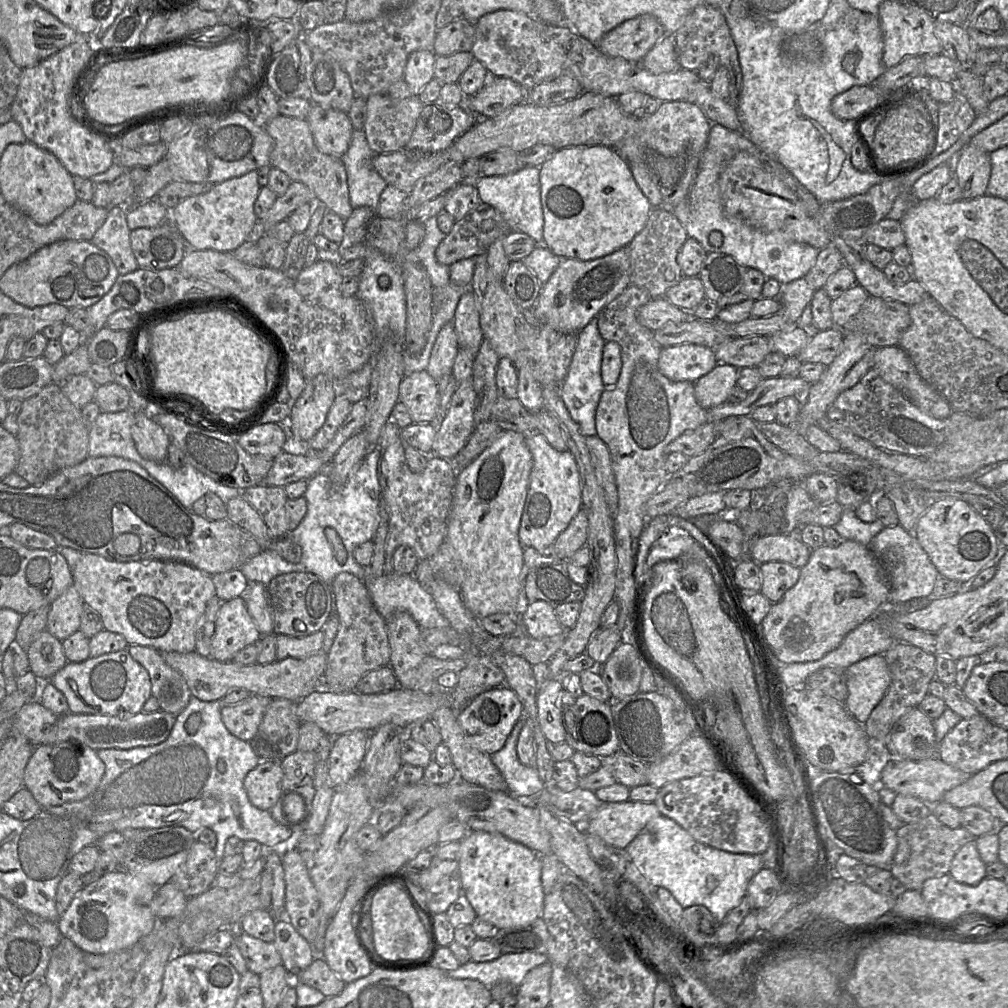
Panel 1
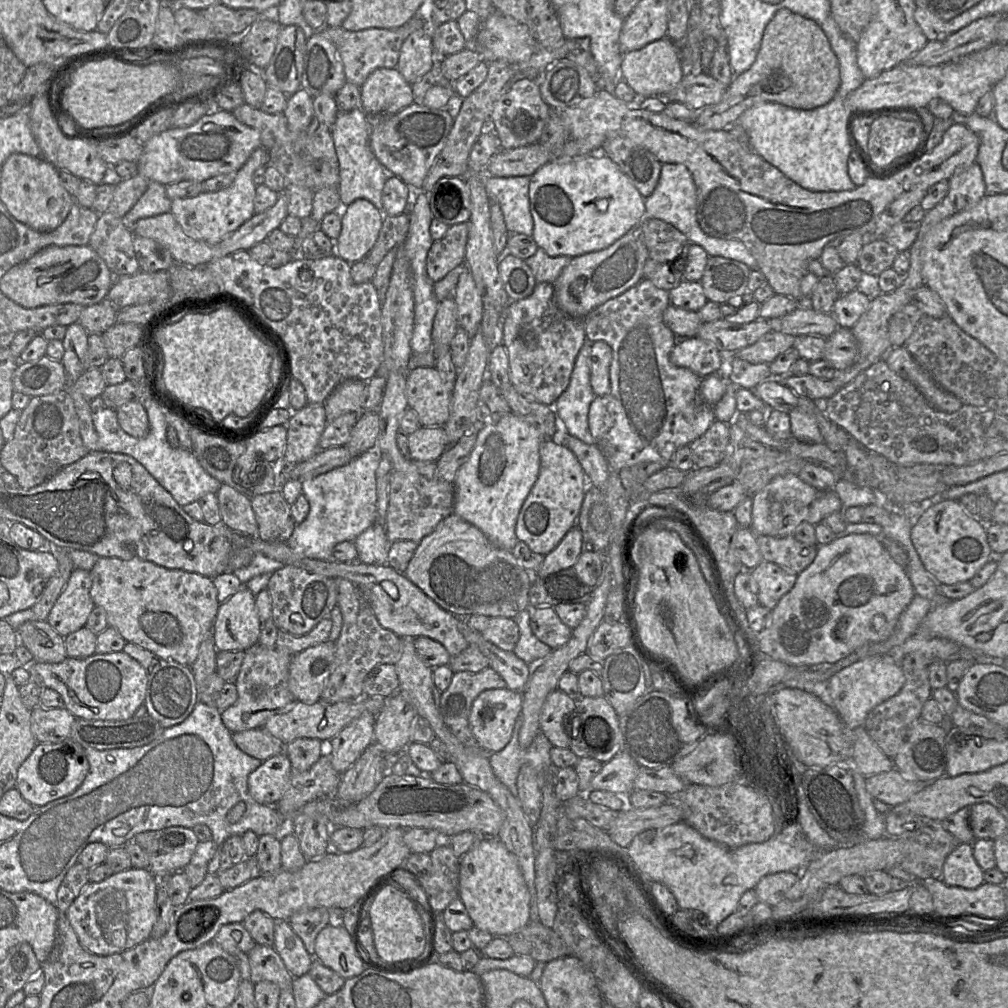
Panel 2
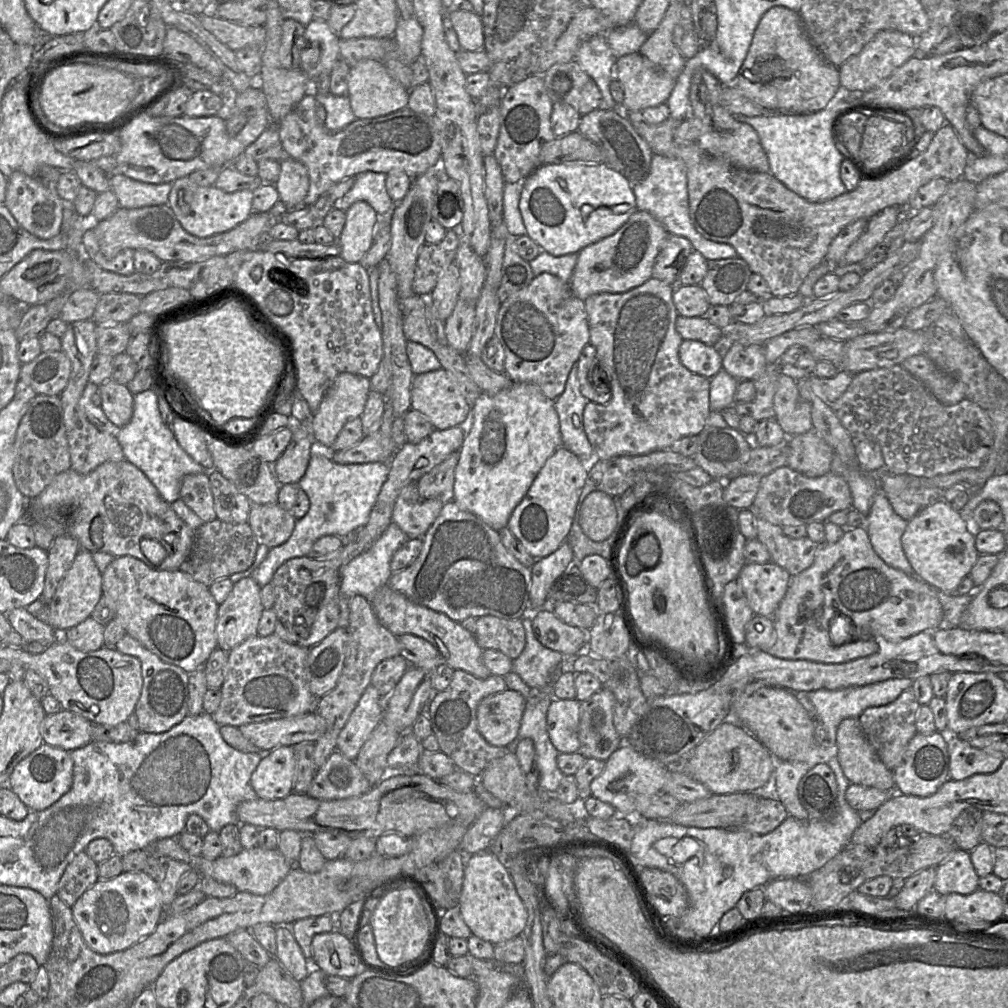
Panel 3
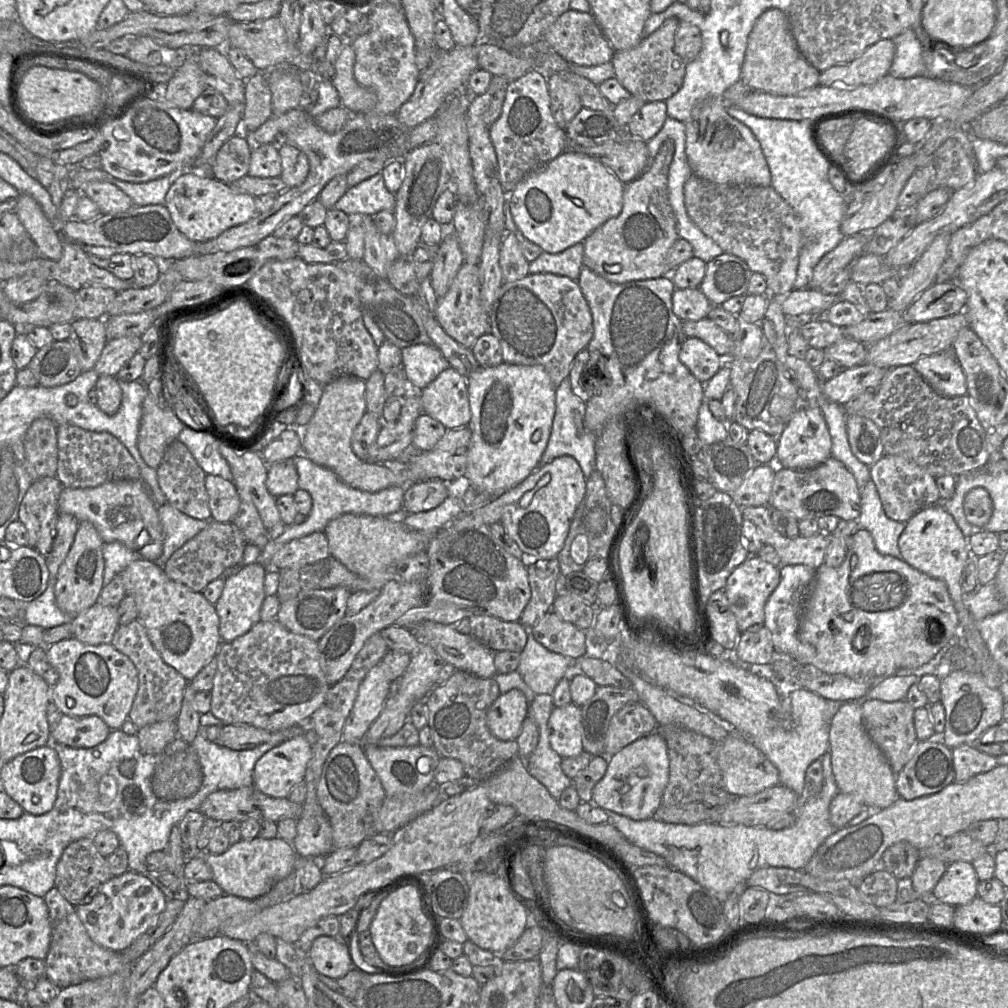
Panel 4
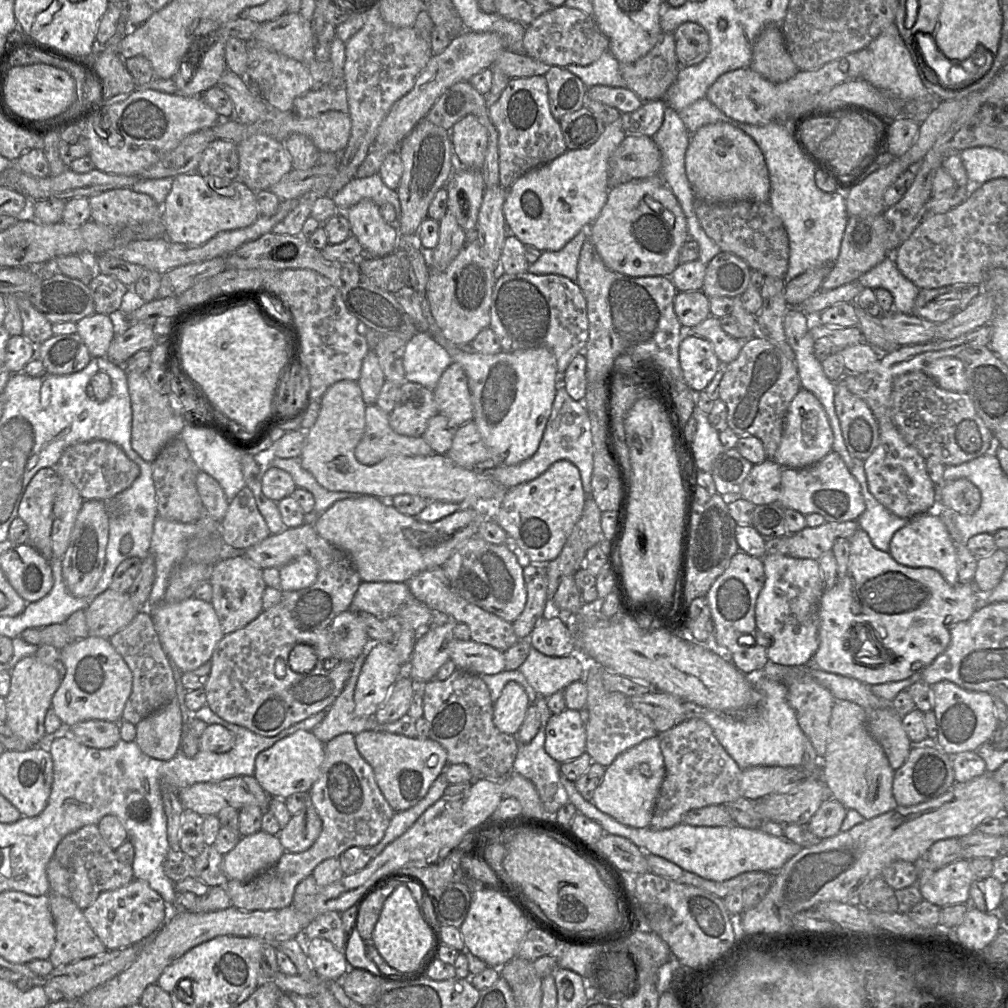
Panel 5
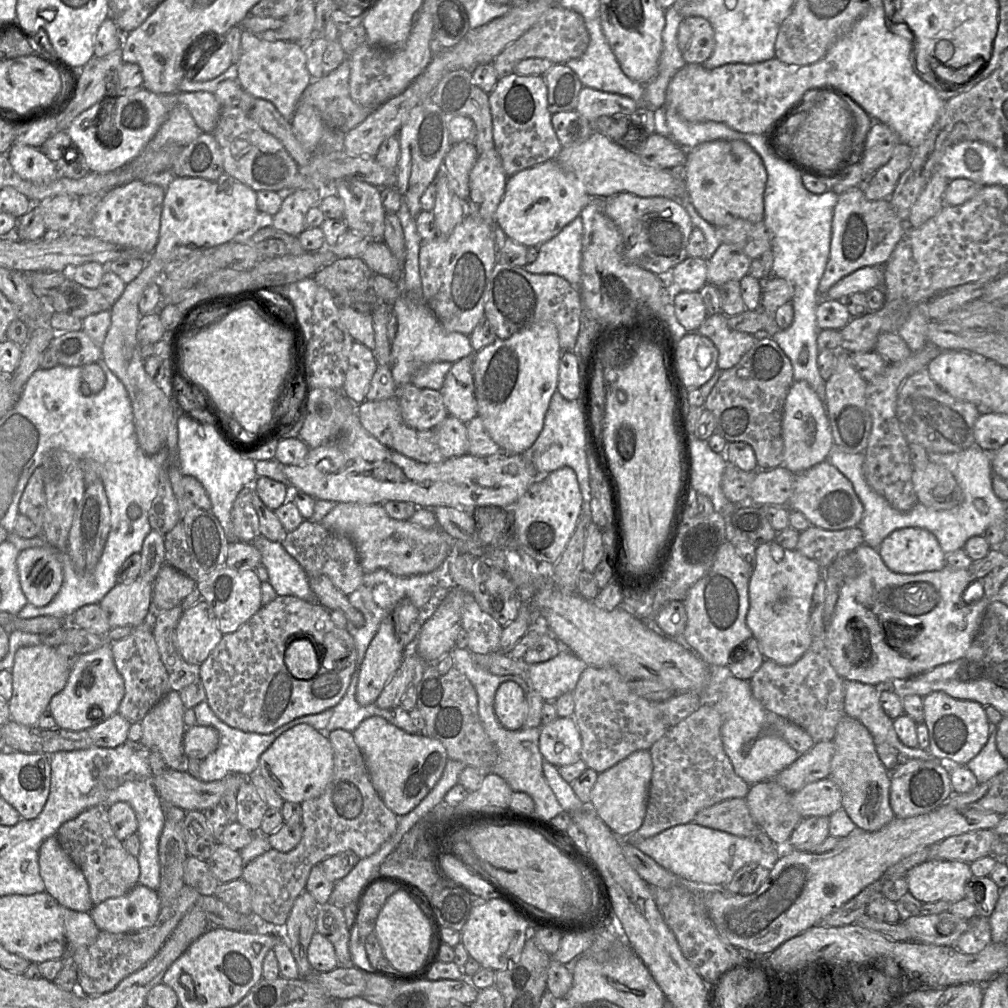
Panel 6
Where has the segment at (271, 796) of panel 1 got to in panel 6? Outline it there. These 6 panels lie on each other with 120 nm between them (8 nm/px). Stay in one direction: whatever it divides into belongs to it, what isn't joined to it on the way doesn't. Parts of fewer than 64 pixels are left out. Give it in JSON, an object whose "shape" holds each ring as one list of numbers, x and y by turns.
{"shape":[[309,724,290,728,261,754,258,772,284,801,301,804,320,796,333,773,333,751,327,733]]}

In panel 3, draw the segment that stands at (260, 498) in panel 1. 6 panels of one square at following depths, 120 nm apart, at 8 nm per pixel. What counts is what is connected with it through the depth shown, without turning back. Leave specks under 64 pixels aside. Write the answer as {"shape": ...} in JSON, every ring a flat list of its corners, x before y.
{"shape":[[278,503,251,504,248,523,257,542,269,548,286,542,296,521,292,512,284,510]]}

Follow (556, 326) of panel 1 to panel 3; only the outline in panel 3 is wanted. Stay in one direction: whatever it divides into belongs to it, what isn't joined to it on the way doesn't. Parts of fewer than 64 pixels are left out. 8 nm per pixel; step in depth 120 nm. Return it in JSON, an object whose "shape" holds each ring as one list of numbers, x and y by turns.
{"shape":[[637,210,613,235,583,248,569,281,573,294,585,301,599,293,624,293,652,278,655,260,669,232,649,212]]}

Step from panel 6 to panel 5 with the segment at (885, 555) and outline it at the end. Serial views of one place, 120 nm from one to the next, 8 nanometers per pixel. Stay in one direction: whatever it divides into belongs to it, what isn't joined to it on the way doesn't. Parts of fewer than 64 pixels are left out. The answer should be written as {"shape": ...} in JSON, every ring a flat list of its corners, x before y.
{"shape":[[937,510,911,518,902,528,896,531,890,541,888,553,901,565,913,568,933,568,949,584,953,585,959,582,956,543,953,541,941,514]]}

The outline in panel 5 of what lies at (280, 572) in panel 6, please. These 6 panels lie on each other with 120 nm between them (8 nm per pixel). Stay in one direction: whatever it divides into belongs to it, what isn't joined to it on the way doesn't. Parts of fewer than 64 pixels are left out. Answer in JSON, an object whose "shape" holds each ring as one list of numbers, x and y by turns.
{"shape":[[304,554,279,568,281,591,295,591,312,585,318,575,318,565,315,559]]}

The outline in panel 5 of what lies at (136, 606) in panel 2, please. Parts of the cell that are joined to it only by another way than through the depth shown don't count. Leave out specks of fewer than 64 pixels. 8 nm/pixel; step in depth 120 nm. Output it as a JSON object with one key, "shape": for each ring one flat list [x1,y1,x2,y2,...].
{"shape":[[193,596,176,603,162,601,151,609,150,614,167,656,181,673,193,671,210,661,218,642,225,635,211,602]]}

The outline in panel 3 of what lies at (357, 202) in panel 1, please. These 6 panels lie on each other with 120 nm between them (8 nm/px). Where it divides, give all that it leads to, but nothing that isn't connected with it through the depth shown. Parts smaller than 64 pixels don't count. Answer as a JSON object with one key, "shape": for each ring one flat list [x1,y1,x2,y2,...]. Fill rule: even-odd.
{"shape":[[317,93,315,96,326,111,324,126,330,132,339,132,357,119,347,96,335,96,331,93],[363,172,355,176,353,187,334,203,334,208,346,212,358,201,367,202,380,217,388,217,395,203,386,189,385,173]]}

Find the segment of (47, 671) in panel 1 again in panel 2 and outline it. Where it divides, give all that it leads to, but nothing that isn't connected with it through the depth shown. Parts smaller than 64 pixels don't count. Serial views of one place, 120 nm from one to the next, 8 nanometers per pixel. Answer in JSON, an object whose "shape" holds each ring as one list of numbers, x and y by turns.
{"shape":[[47,620,27,621,18,628,17,633,20,644,31,652,35,662,60,663,68,657,64,637]]}

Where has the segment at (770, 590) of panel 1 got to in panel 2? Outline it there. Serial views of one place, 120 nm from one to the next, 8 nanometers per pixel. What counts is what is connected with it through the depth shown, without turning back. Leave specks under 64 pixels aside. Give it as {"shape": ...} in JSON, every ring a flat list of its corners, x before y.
{"shape":[[767,561,758,564,751,574,758,585,758,603,770,610,793,588,798,575]]}

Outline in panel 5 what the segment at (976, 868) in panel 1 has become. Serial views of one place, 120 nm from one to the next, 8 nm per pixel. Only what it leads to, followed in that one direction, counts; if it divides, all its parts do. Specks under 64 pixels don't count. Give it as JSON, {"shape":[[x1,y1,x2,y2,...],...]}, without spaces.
{"shape":[[961,858,931,873,923,873,917,885,924,900,942,908,970,904,970,887,975,879,970,860]]}

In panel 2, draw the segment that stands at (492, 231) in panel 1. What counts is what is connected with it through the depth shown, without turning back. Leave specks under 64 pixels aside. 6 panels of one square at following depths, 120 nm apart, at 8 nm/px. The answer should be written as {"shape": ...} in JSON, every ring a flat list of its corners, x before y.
{"shape":[[468,222,454,224,442,239,433,242,427,254,426,269,434,283,465,263,468,230]]}

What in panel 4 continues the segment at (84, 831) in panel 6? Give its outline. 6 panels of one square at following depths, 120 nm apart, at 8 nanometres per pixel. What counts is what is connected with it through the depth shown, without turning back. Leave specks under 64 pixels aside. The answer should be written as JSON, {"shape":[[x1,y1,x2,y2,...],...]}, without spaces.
{"shape":[[93,838,72,842,56,867,55,887,74,907,89,902,91,894,113,877,107,857,102,856]]}

